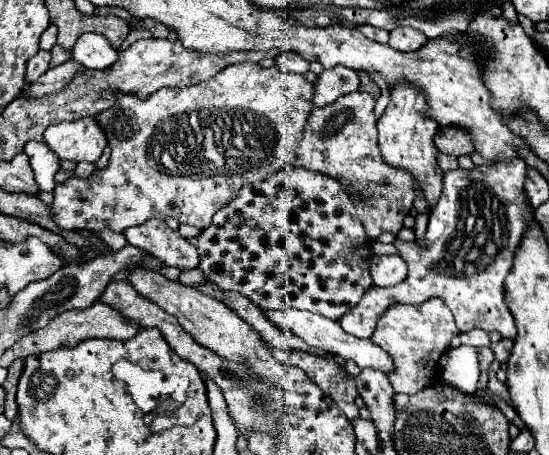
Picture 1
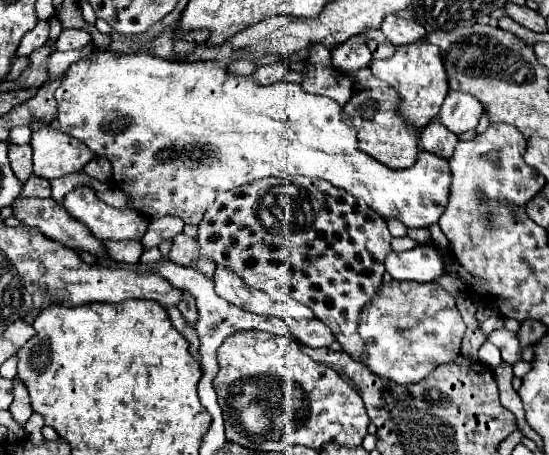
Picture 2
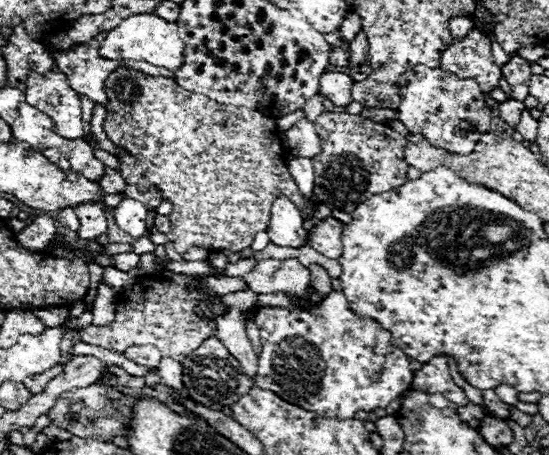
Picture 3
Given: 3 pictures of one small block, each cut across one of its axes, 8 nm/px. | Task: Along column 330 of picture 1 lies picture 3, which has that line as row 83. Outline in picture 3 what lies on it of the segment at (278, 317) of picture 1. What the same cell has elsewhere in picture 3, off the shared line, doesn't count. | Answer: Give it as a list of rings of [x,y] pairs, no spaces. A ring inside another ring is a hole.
[[[324,72],[320,76],[320,92],[338,108],[346,108],[352,102],[352,86],[354,80],[342,72]]]

